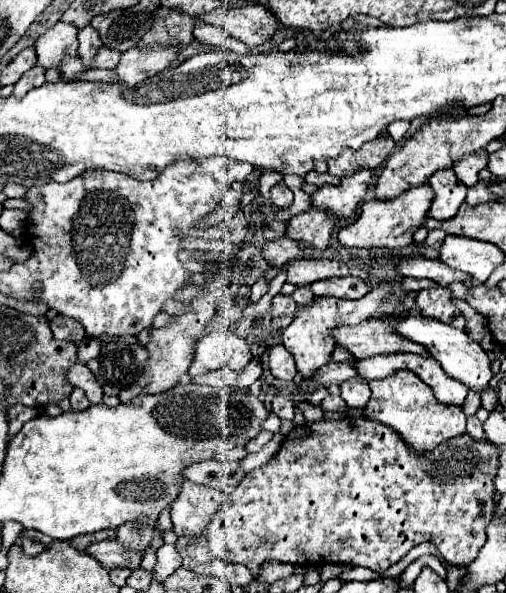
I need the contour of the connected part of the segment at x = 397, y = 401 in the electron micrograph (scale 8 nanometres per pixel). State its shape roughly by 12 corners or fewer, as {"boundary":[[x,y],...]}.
{"boundary":[[408,370],[368,382],[364,416],[426,452],[466,432]]}

